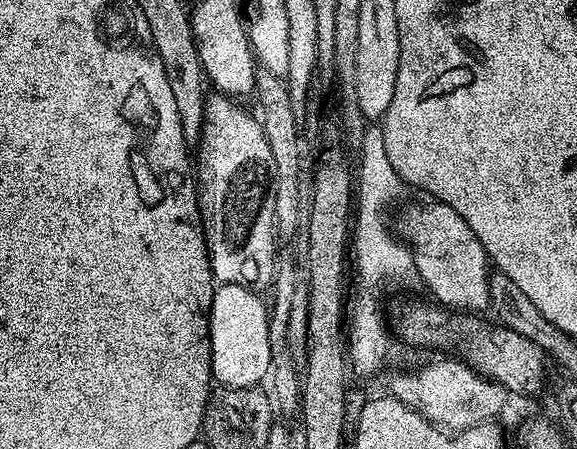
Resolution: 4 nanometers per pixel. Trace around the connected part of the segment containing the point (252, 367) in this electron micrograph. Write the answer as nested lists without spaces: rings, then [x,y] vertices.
[[[221,283],[214,291],[210,309],[210,372],[219,387],[254,388],[269,373],[272,348],[269,344],[270,313],[251,287]]]

